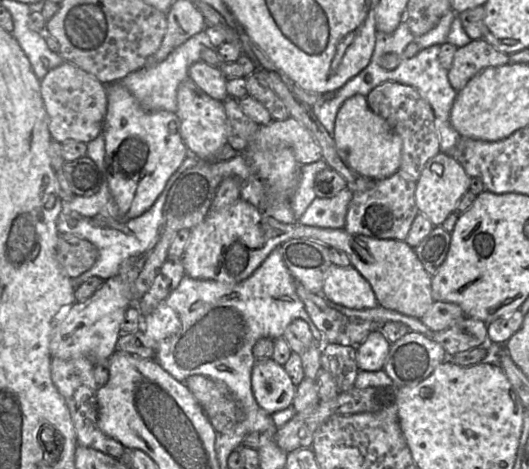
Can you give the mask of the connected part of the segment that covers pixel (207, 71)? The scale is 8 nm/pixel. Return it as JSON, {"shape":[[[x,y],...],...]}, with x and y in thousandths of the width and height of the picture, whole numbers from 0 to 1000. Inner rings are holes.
{"shape":[[[378,126],[357,143],[355,162],[403,211],[423,215],[433,207],[427,190],[431,166],[412,143]]]}

